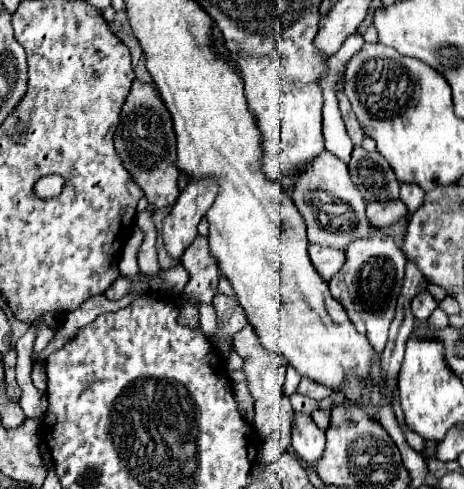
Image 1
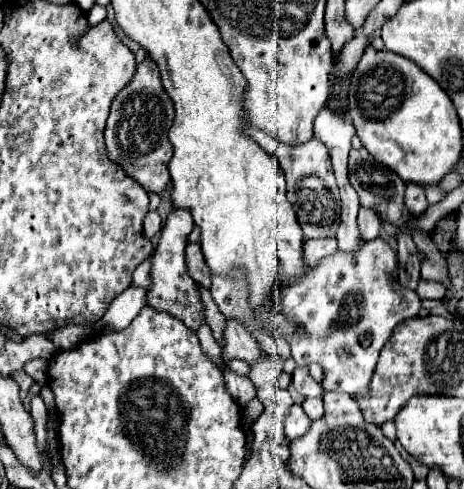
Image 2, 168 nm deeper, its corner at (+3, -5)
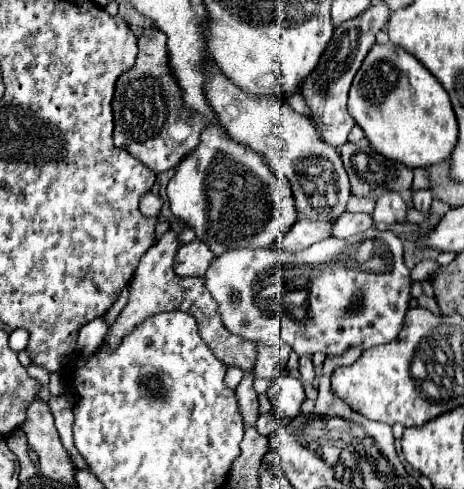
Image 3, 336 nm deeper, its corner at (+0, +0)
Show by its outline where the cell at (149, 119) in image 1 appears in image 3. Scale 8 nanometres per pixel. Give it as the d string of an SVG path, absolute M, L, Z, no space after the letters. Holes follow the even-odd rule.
M148 28L138 38L136 64L118 78L112 100L114 110L114 146L124 148L156 174L176 168L184 154L198 144L204 118L182 106L182 94L168 70L166 36L156 28Z

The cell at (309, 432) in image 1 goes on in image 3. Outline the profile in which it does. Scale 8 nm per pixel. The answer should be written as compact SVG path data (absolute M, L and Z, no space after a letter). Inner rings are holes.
M282 376L270 386L268 398L282 414L286 414L286 418L294 420L300 414L300 406L304 402L302 382L292 376Z

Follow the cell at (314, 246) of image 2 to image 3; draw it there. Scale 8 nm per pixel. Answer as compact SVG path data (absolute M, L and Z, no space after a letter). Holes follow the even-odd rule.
M298 218L296 224L284 232L284 236L280 236L276 240L276 248L284 250L284 252L300 252L310 248L312 244L326 240L328 238L328 228L332 228L330 222L324 220L306 220L306 218Z

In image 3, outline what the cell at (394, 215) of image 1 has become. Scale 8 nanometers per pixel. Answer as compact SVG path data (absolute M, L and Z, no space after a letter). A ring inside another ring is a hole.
M344 212L332 228L332 236L336 238L348 238L360 232L366 232L372 226L372 216L370 214L354 214L354 212Z

